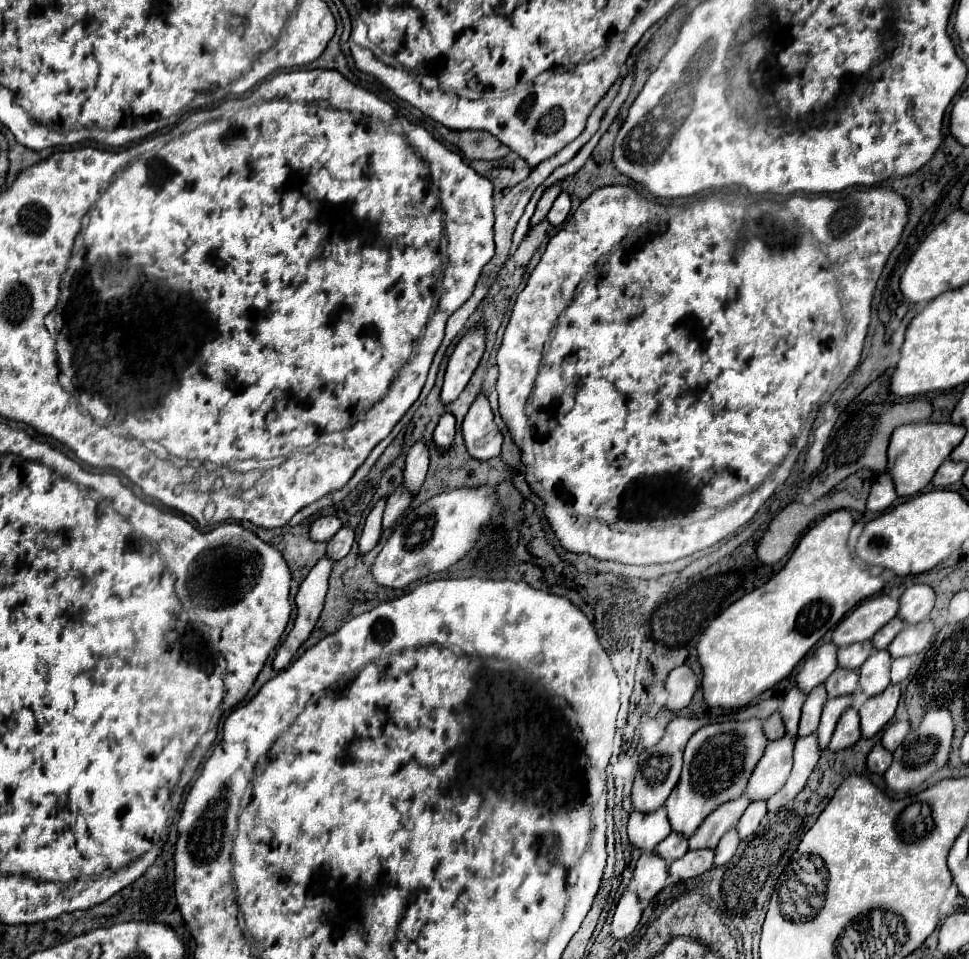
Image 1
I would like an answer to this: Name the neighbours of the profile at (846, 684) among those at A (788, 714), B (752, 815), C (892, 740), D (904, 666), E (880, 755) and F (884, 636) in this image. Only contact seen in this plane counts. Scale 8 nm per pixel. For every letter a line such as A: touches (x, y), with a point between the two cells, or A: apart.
A: apart
B: apart
C: apart
D: apart
E: apart
F: apart

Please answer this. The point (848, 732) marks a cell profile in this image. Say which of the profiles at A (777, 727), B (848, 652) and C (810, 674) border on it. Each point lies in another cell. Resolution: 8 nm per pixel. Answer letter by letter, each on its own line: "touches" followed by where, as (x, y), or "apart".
A: apart
B: apart
C: apart

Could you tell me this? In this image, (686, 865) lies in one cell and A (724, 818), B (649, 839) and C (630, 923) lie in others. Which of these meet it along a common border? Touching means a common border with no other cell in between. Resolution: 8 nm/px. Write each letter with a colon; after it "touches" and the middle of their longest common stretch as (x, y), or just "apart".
A: touches (701, 848)
B: apart
C: apart

